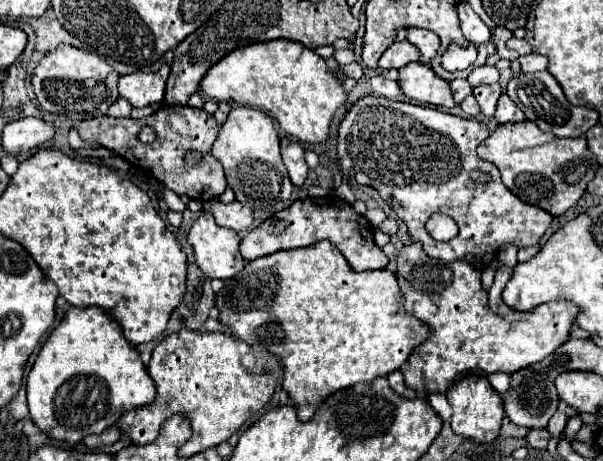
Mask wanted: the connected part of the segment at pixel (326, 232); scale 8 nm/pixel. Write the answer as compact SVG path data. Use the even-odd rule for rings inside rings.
M336 195L294 201L288 209L278 211L276 215L268 217L260 227L246 233L244 239L240 241L240 253L246 261L254 261L256 257L264 257L266 253L276 253L280 249L310 247L324 239L328 239L334 247L338 247L338 251L346 257L352 271L372 271L384 269L388 265L388 257L374 243L372 225Z

